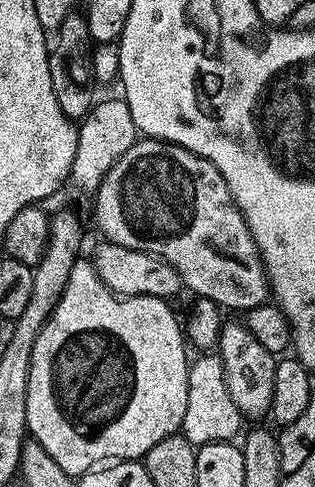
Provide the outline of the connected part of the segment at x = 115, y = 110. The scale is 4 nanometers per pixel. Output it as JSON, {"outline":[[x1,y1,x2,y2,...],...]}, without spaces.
{"outline":[[123,98,100,99,93,105,90,113,82,119,78,132,77,152,67,182,77,193,93,196,103,183,104,176,137,141,139,133,133,124,132,113,129,112,126,99]]}

